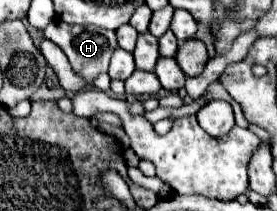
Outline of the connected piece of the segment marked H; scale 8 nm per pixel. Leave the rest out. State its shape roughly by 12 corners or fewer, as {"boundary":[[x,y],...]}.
{"boundary":[[52,22],[44,36],[86,80],[106,72],[116,34]]}

